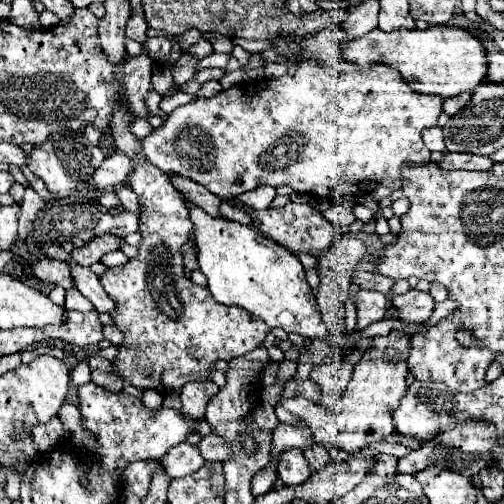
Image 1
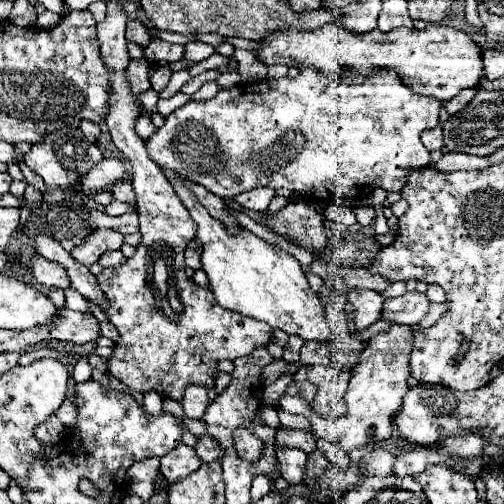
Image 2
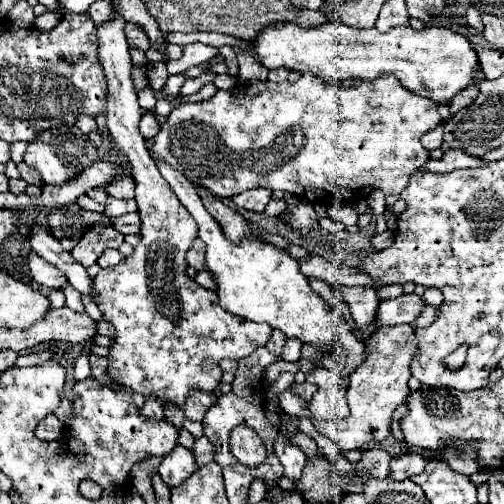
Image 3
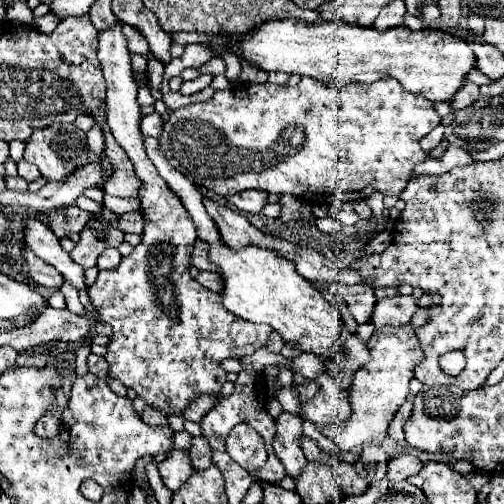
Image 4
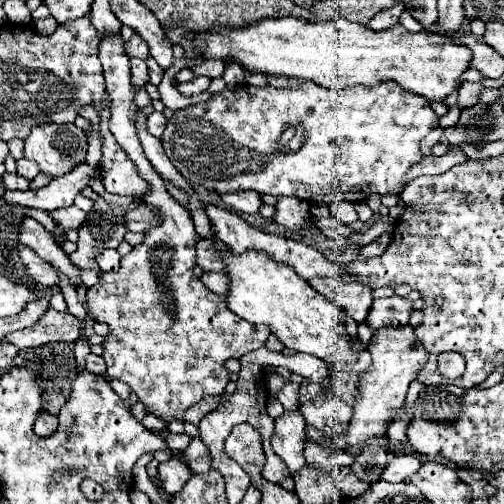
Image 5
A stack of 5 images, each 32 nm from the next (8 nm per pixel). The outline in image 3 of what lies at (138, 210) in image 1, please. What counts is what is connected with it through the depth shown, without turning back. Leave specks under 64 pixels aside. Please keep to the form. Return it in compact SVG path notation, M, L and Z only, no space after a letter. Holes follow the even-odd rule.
M124 170L124 176L118 176L108 188L106 192L114 198L120 198L120 200L130 200L134 198L134 184L132 184L132 176L130 176L130 170Z

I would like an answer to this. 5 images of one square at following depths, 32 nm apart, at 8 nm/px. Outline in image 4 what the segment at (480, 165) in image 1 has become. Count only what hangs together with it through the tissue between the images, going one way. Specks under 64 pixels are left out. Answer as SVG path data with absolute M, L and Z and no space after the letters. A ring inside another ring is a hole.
M448 146L448 150L444 152L442 158L424 160L424 164L420 164L420 168L416 168L414 174L444 174L456 166L472 166L472 164L476 164L476 160L472 160L472 156L466 150Z

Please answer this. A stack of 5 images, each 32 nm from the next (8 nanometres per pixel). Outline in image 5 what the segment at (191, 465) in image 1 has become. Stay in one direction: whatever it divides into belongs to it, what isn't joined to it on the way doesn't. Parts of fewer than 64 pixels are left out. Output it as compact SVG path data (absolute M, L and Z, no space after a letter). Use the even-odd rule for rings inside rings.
M172 452L168 462L162 462L158 466L158 474L160 474L160 484L164 486L164 490L174 496L176 492L180 492L180 488L186 484L186 480L192 476L192 470L188 468L188 464L184 464L184 458L180 456L182 452Z

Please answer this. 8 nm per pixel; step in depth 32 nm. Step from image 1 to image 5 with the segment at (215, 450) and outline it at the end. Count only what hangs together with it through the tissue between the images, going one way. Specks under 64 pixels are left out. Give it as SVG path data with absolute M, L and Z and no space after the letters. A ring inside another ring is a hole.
M192 438L190 446L182 452L182 456L194 474L206 472L210 468L210 454L202 438Z

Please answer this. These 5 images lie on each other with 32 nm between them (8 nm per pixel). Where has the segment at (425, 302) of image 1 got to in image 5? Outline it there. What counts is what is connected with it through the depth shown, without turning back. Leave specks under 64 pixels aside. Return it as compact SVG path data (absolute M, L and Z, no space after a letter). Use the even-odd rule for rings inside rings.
M390 296L390 298L380 298L372 302L372 312L368 314L366 324L376 328L382 326L404 326L410 320L410 314L414 312L412 300L402 298L402 296Z

